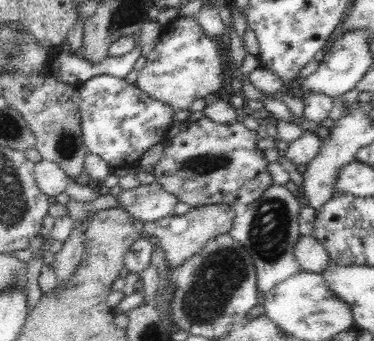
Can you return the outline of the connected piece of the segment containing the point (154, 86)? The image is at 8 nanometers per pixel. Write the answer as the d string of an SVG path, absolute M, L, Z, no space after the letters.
M178 18L175 19L175 22L169 22L165 25L157 46L146 58L147 62L143 69L138 72L134 85L147 94L149 98L167 104L173 110L188 110L197 98L204 98L211 92L221 90L225 84L225 75L227 75L225 68L223 68L223 54L221 54L219 44L215 40L207 38L207 34L203 34L203 31L198 21L193 20L193 18Z

